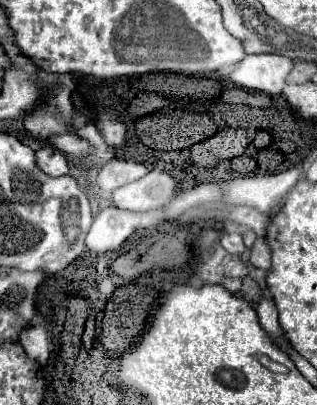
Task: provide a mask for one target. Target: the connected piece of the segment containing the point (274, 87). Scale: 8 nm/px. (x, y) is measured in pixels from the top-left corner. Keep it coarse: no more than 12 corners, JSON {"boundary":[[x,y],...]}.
{"boundary":[[276,53],[246,55],[222,77],[280,95],[294,61]]}

